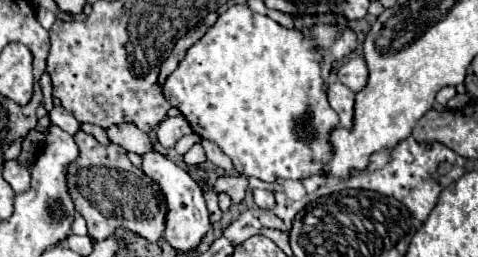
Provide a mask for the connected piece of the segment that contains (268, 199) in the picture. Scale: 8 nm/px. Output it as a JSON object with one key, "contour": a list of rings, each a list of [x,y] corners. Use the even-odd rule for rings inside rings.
{"contour":[[[254,190],[254,202],[260,206],[260,208],[270,208],[274,206],[274,194],[268,192],[268,190]]]}

